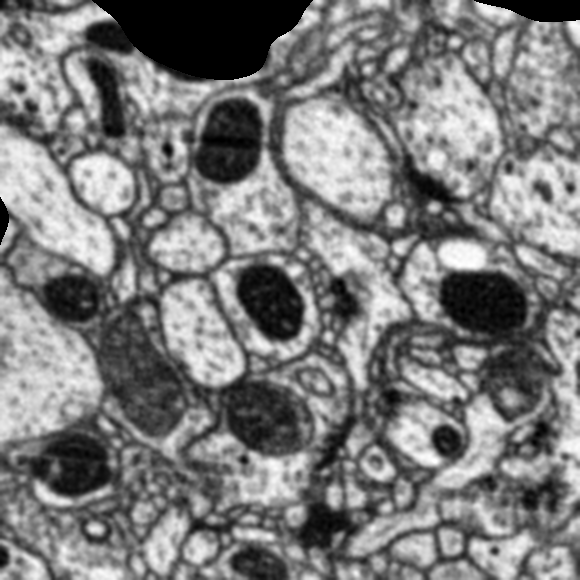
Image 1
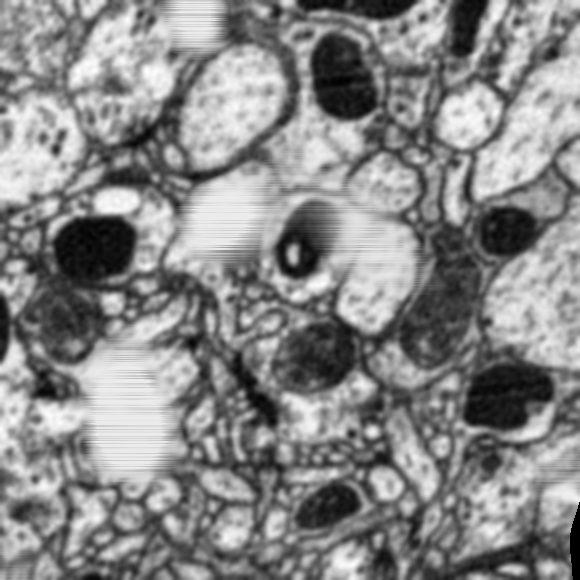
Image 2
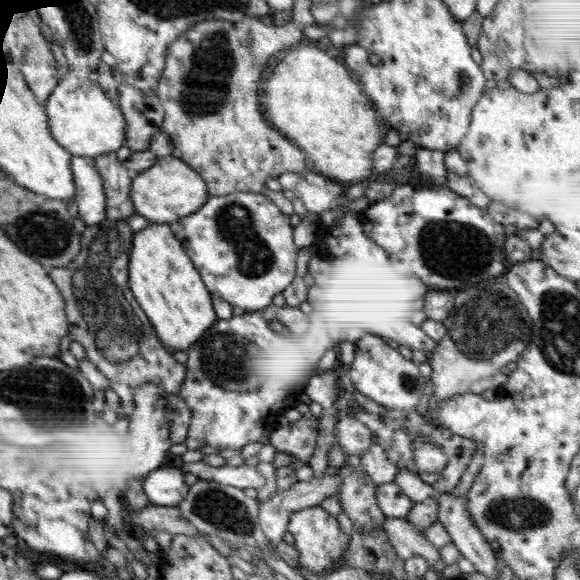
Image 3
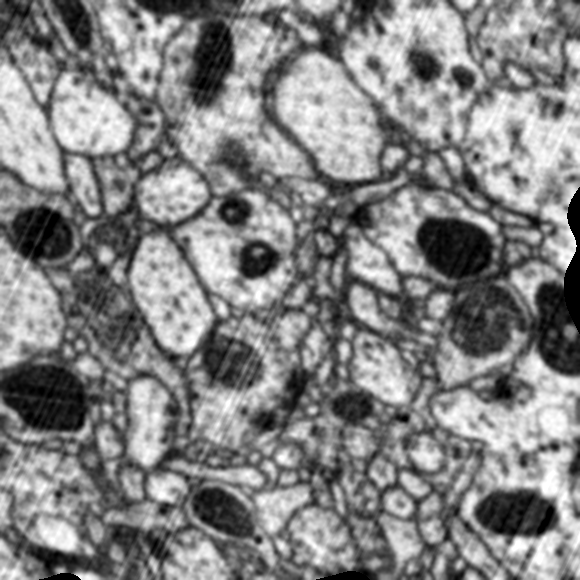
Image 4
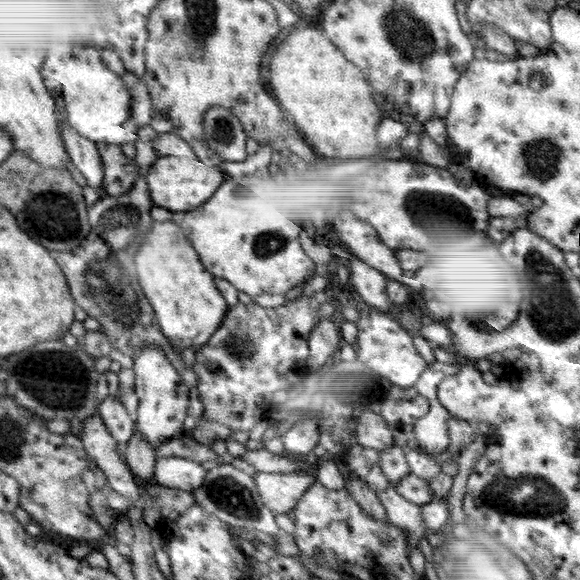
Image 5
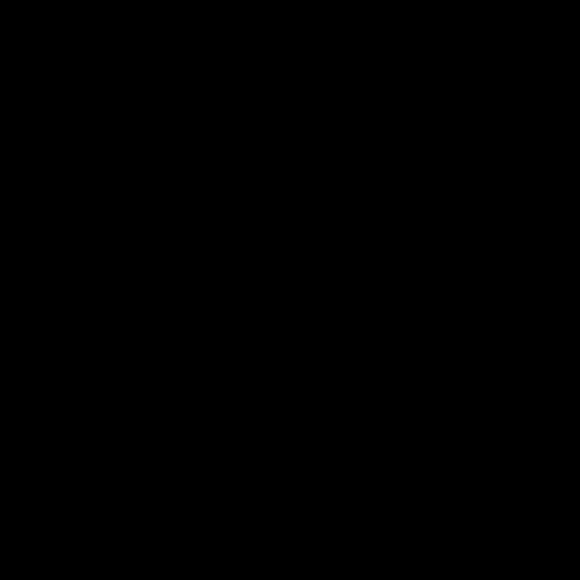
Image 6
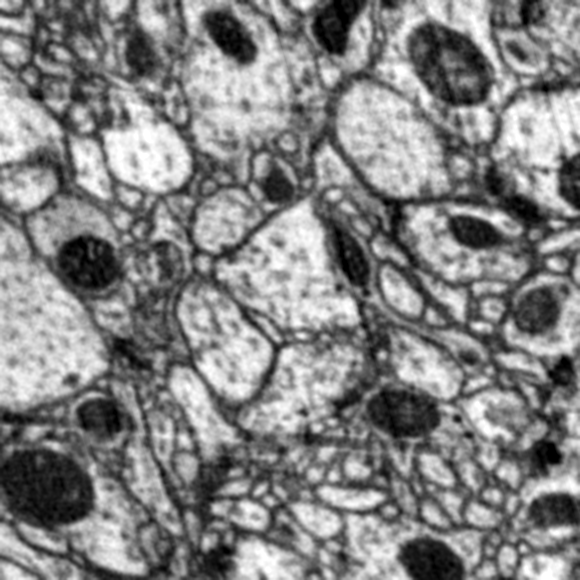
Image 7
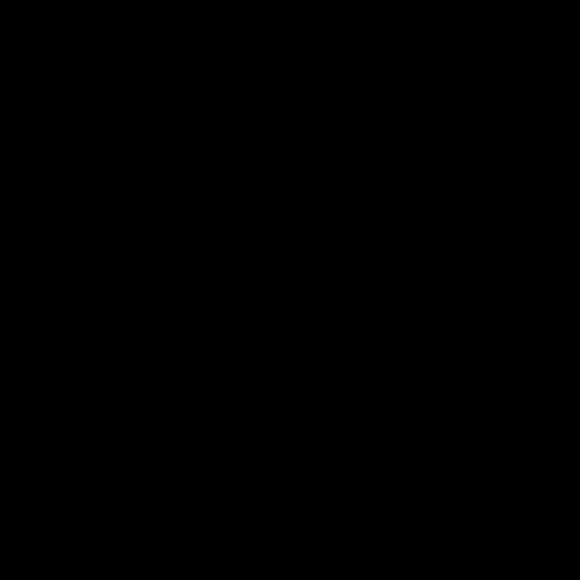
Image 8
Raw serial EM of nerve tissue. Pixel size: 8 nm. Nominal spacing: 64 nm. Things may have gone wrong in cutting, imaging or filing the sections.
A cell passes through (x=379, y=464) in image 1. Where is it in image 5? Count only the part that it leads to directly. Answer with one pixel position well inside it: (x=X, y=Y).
(x=372, y=432)

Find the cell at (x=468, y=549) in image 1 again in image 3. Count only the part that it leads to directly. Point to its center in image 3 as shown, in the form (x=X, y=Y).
(x=453, y=516)

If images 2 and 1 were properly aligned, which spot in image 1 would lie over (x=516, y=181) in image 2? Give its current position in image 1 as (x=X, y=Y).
(x=61, y=247)

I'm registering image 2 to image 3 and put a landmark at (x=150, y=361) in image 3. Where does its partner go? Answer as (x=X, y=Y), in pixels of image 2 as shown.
(x=398, y=357)

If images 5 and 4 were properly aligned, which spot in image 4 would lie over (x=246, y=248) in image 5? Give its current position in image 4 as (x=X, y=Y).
(x=237, y=264)

